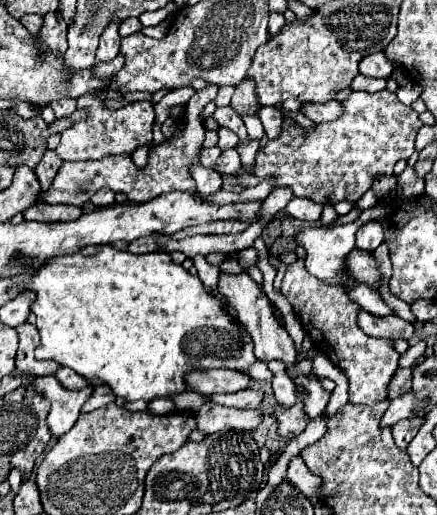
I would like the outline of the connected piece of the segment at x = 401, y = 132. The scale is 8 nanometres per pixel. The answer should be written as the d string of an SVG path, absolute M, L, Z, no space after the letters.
M387 89L377 93L365 93L365 91L353 91L349 99L343 103L343 115L337 121L315 125L315 129L305 129L297 125L295 121L283 119L283 127L277 139L269 139L265 147L257 151L255 157L255 169L247 171L241 167L235 177L239 179L239 185L243 189L259 185L263 179L273 179L275 187L289 187L295 197L305 197L315 203L323 205L335 205L339 201L359 201L367 189L371 189L375 177L381 175L393 175L393 167L399 159L409 159L415 151L415 135L421 129L419 115L409 107L403 105L395 93L389 93Z

